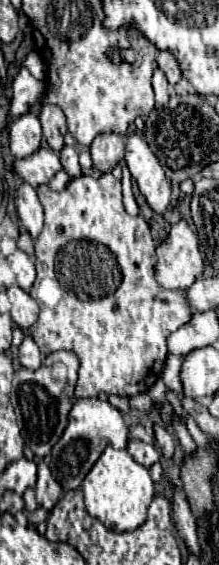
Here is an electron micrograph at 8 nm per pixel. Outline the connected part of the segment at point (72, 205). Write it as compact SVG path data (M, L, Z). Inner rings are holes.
M102 172L98 178L86 174L72 178L62 192L54 192L48 184L42 184L38 186L38 198L44 206L44 228L34 246L36 254L54 256L54 270L52 274L40 272L40 278L36 278L34 286L30 288L30 296L36 296L40 304L40 318L31 329L32 338L44 356L56 350L74 350L78 354L80 376L74 392L76 398L92 398L98 396L100 390L126 398L148 392L148 388L152 388L156 378L162 374L168 356L168 336L194 316L184 292L158 286L154 274L154 266L158 262L156 244L148 222L142 216L130 216L124 210L120 180L116 180L110 172ZM46 282L58 284L56 296L46 294L50 290L42 290L42 284Z

